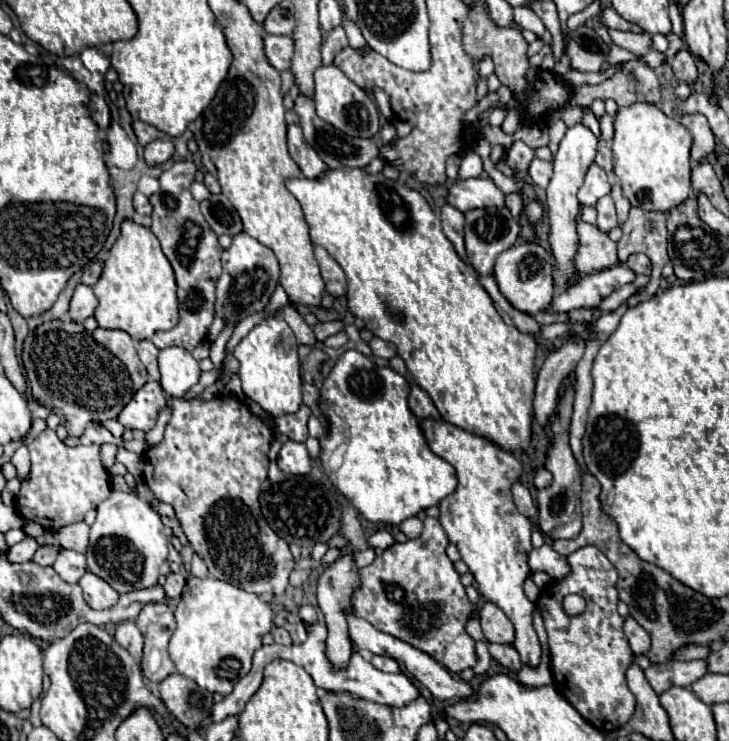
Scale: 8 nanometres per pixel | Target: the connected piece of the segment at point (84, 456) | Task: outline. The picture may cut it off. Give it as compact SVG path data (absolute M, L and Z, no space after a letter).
M46 428L28 444L28 450L32 466L16 498L16 510L22 518L38 522L44 530L56 532L68 524L82 522L88 510L94 510L110 496L110 480L100 458L100 444L68 448L54 430Z

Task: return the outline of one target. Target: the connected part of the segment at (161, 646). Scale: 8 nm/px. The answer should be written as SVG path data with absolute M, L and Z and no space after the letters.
M148 602L140 610L136 626L144 636L144 650L140 662L142 674L150 682L158 684L176 672L176 666L168 656L168 640L176 628L174 614L162 602Z

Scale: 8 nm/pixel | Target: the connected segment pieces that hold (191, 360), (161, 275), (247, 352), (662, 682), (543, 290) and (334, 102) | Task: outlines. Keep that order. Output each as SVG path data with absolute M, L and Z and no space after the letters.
M178 346L160 350L158 354L160 384L168 396L184 396L200 378L198 360Z
M132 220L122 222L120 236L110 248L110 254L102 266L102 274L94 284L94 294L98 298L98 308L94 310L94 318L98 320L98 326L124 330L134 340L150 340L158 330L170 330L178 322L178 298L176 298L176 282L174 282L172 266L168 258L162 254L160 242L152 234L152 230L134 224Z
M266 318L256 324L248 336L244 336L234 348L234 356L240 362L240 382L244 394L260 404L270 416L278 418L296 412L302 404L302 380L298 362L298 344L294 332L284 318Z
M670 660L666 664L652 664L650 668L644 670L644 676L656 694L662 694L672 686L686 688L704 674L706 674L706 660L692 660L692 662Z
M520 242L520 244L514 244L512 248L504 250L498 260L496 260L496 266L494 266L494 276L496 276L496 282L500 286L500 292L508 298L508 302L534 316L536 312L544 310L552 296L554 296L554 280L552 280L552 254L548 250L544 250L538 242Z
M334 64L320 66L314 72L314 82L316 82L316 90L314 90L316 112L324 122L332 124L334 128L338 128L340 132L344 132L348 136L358 136L358 138L374 138L380 132L380 124L378 124L380 122L380 110L378 110L378 106L338 66L334 66Z

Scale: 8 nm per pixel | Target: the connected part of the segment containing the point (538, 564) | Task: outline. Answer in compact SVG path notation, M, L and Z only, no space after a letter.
M544 544L540 548L534 548L528 556L528 566L532 572L540 570L540 572L546 572L550 574L552 578L564 578L568 572L570 572L570 566L566 562L566 556L558 554L552 544Z

